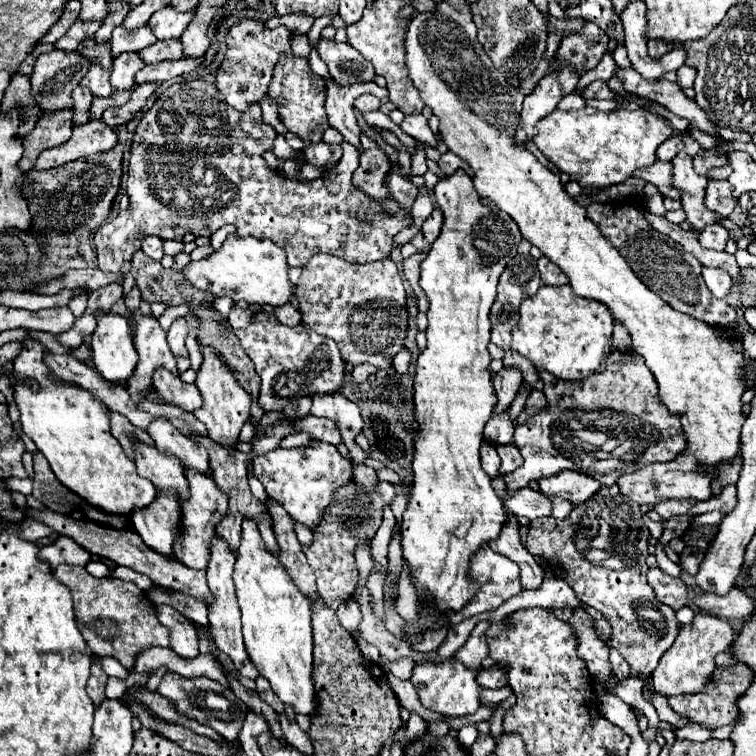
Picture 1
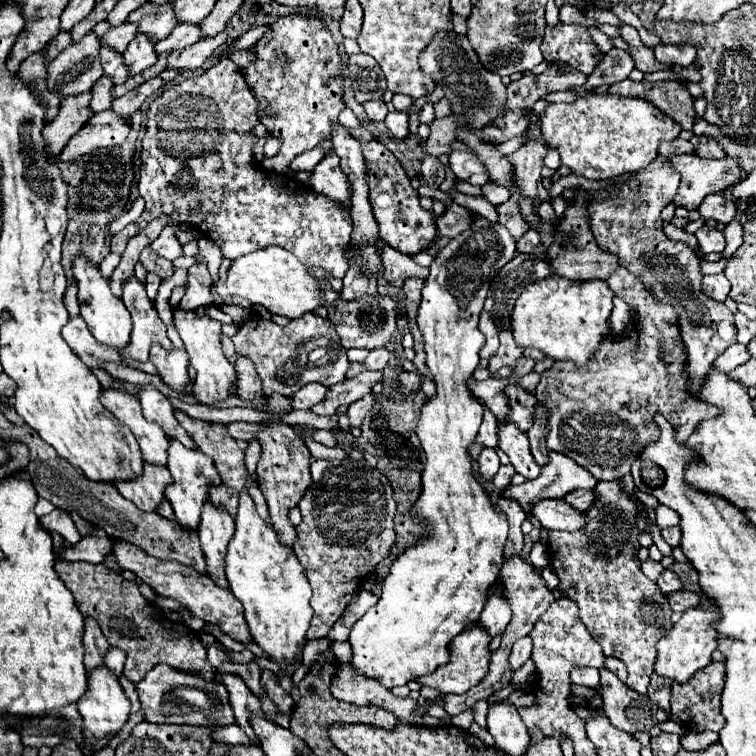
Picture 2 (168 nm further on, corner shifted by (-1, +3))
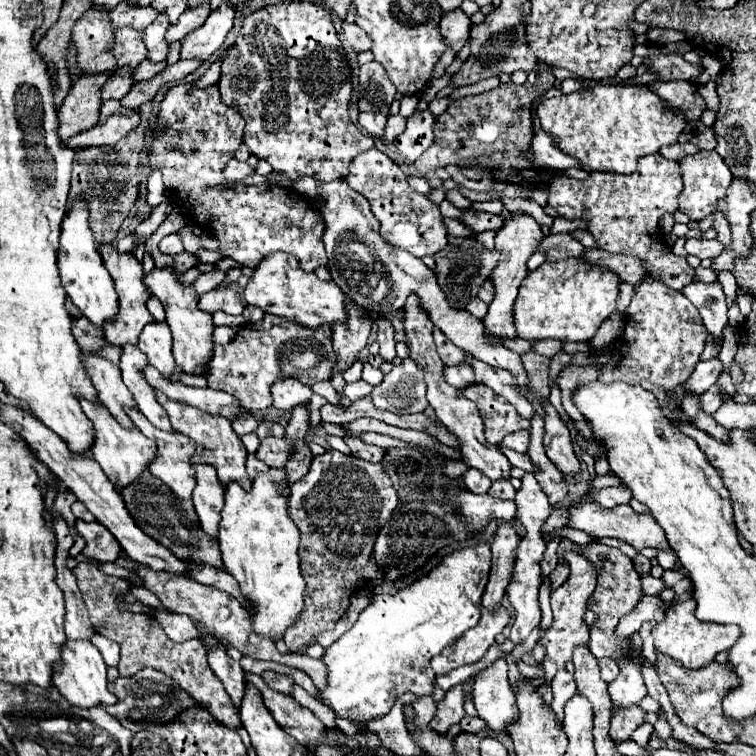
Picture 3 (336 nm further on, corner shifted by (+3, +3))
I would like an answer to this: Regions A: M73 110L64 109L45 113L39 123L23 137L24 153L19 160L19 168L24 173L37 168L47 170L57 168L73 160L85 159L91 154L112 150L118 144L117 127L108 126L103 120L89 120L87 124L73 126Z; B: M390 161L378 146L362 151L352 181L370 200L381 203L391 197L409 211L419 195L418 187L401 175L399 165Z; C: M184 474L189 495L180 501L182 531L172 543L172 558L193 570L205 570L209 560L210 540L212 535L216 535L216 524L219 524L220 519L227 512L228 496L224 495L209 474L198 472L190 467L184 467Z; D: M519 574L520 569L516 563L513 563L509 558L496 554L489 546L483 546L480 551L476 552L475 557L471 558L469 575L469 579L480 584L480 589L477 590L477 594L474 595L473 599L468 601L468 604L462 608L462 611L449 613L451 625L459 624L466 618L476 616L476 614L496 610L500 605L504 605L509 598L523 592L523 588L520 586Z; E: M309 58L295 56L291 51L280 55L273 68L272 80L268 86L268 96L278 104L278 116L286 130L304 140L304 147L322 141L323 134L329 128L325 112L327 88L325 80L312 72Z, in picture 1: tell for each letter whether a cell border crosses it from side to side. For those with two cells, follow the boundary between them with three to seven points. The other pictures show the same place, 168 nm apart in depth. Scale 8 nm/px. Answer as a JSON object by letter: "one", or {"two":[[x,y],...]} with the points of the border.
{"A":{"two":[[73,126],[71,134],[63,143],[45,149],[37,157],[35,167]]},"B":{"two":[[393,165],[386,178],[390,196]]},"C":"one","D":"one","E":"one"}

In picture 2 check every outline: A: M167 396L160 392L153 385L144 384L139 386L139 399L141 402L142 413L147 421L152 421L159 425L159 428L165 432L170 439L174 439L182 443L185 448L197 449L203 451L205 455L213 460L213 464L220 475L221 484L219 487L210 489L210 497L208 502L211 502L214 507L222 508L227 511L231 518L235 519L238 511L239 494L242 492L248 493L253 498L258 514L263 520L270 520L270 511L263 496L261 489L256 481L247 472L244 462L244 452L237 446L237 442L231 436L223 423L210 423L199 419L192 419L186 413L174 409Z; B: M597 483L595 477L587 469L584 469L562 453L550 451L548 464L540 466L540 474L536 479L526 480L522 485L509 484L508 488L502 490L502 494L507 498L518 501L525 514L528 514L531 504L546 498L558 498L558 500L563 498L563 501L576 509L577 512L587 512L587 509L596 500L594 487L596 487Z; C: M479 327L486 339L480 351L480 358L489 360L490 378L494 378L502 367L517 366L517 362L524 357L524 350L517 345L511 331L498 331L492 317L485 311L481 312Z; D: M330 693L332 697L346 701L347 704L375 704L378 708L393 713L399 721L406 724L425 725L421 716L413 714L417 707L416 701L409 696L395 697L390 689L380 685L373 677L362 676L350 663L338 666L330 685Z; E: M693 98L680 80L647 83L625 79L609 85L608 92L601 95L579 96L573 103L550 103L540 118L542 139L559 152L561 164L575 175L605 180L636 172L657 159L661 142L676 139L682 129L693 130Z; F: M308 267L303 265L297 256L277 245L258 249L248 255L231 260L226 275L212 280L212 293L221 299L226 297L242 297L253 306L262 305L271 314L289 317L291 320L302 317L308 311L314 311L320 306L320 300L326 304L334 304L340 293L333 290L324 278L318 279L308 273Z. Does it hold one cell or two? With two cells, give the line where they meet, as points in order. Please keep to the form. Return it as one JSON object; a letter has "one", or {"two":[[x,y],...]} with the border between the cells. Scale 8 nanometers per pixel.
{"A":{"two":[[176,410],[174,417],[198,447]]},"B":{"two":[[593,489],[579,488],[567,492],[561,497]]},"C":{"two":[[499,331],[498,349],[489,360]]},"D":"one","E":{"two":[[608,92],[619,96],[638,97],[649,100],[682,128]]},"F":"one"}

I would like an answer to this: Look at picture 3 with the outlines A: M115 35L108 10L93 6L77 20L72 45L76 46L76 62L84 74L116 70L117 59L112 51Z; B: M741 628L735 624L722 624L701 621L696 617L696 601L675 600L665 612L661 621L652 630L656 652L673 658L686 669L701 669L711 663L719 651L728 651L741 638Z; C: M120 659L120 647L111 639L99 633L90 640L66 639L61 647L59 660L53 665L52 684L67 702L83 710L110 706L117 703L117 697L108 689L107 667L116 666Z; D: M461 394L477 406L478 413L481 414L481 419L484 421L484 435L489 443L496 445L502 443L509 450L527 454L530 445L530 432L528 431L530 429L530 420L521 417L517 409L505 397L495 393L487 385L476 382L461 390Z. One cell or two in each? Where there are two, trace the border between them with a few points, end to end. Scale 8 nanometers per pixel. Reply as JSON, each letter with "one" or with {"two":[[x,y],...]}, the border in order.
{"A":"one","B":"one","C":{"two":[[90,639],[102,660],[108,665]]},"D":{"two":[[527,430],[521,429],[511,432],[502,439],[502,442]]}}

